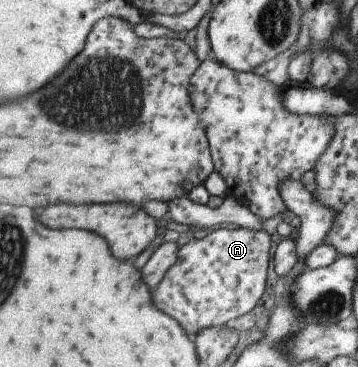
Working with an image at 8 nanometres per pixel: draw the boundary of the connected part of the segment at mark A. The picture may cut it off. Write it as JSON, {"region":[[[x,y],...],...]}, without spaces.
{"region":[[[223,226],[203,239],[192,239],[179,248],[178,260],[153,290],[160,310],[173,316],[189,334],[228,324],[256,308],[266,292],[272,240],[267,230]]]}

